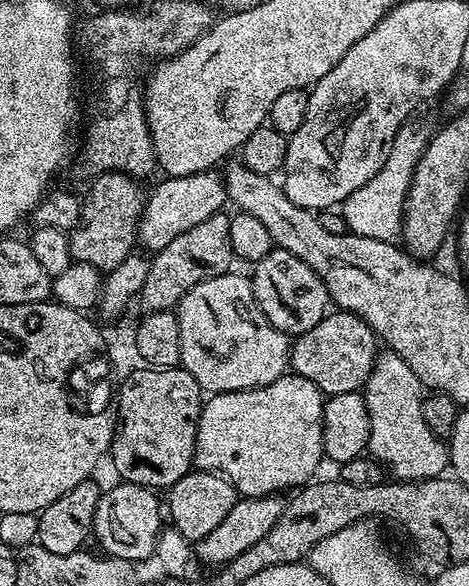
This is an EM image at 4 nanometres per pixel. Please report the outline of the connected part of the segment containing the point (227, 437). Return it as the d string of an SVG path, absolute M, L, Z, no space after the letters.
M293 374L284 375L268 386L211 395L203 403L196 430L194 468L203 472L215 472L216 475L224 477L242 498L277 496L303 487L315 475L313 472L317 470L318 463L323 463L324 460L323 403L324 397L319 388L312 386L308 378L300 378Z

